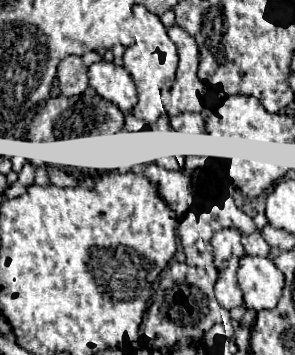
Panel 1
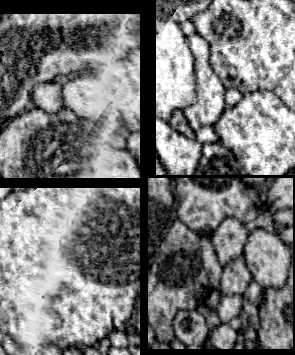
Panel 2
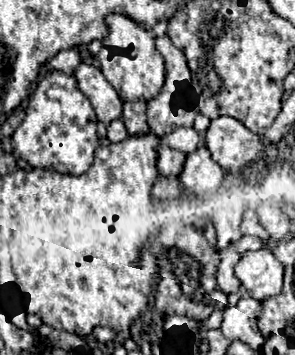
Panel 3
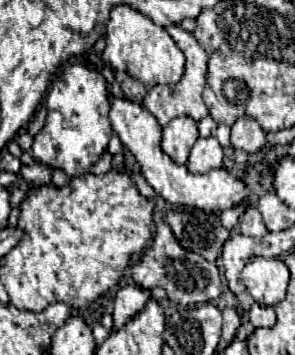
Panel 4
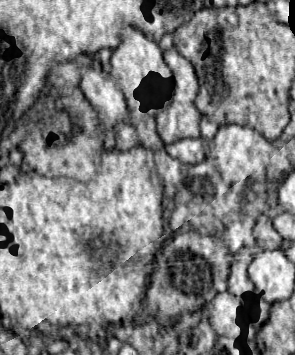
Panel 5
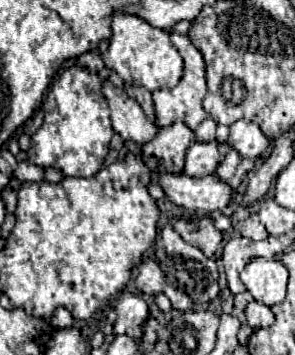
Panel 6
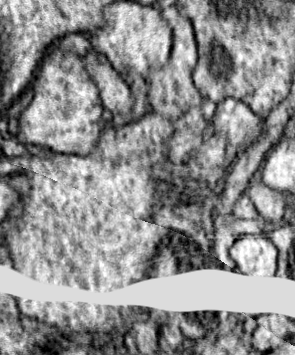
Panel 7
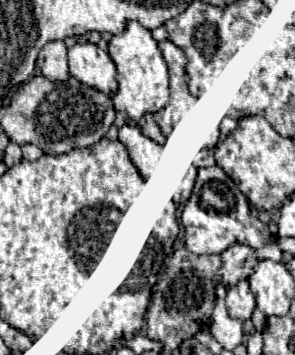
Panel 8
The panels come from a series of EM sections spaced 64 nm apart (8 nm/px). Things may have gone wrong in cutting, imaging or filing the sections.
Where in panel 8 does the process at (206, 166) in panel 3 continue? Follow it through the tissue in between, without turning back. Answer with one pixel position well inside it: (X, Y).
(217, 216)

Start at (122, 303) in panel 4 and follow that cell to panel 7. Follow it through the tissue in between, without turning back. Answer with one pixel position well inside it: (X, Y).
(146, 339)

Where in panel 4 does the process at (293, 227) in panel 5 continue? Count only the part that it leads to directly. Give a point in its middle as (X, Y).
(278, 218)

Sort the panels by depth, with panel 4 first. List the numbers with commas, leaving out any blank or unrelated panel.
4, 6, 7, 3, 5, 1, 8, 2

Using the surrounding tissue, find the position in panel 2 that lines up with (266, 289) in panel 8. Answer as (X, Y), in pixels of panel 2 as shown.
(262, 260)

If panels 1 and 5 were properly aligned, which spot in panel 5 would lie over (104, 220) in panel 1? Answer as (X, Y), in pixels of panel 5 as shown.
(90, 199)

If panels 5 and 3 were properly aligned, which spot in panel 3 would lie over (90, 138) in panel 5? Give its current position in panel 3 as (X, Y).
(81, 129)

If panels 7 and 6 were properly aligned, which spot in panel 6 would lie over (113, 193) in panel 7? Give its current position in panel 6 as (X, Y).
(123, 216)

